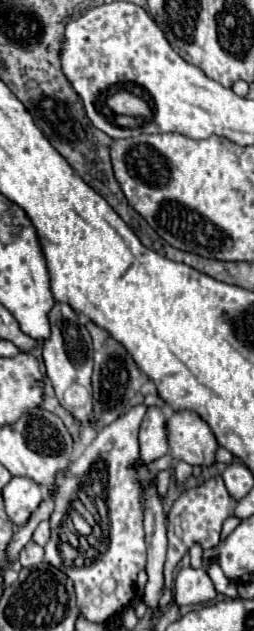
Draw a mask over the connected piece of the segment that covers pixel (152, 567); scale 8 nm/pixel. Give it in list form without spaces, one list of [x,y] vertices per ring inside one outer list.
[[[149,488],[145,492],[145,540],[147,540],[147,586],[143,600],[147,606],[157,606],[163,586],[163,562],[167,552],[167,520],[163,516],[161,500],[157,496],[155,488]]]

